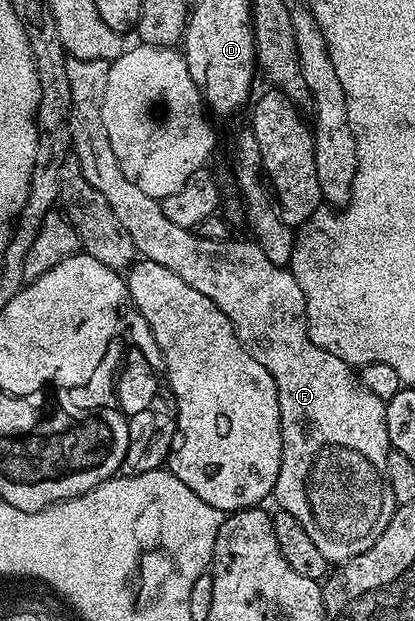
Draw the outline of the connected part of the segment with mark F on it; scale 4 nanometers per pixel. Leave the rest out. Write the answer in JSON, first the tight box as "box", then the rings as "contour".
{"box":[68,60,398,563],"contour":[[[69,60],[68,63],[68,78],[70,79],[70,123],[68,124],[68,130],[72,132],[71,152],[74,154],[74,157],[80,160],[78,171],[88,180],[90,187],[95,187],[105,197],[106,203],[110,203],[110,211],[114,211],[114,215],[118,215],[118,223],[122,223],[122,227],[126,227],[126,232],[130,234],[130,239],[134,239],[137,254],[143,260],[153,261],[170,271],[174,271],[174,275],[178,275],[178,279],[190,283],[190,287],[194,287],[194,291],[202,291],[202,295],[206,295],[206,299],[213,301],[227,315],[230,323],[235,327],[237,335],[240,336],[241,343],[250,351],[250,355],[254,355],[254,359],[258,359],[258,363],[262,363],[262,367],[266,367],[270,371],[270,375],[278,387],[280,434],[282,435],[282,459],[280,460],[280,470],[278,471],[278,479],[276,480],[276,488],[274,490],[274,501],[280,504],[277,506],[283,512],[294,515],[294,519],[298,519],[298,523],[302,523],[302,527],[306,527],[306,535],[310,535],[312,542],[318,546],[318,551],[322,551],[322,555],[329,563],[352,561],[358,555],[370,551],[370,547],[374,547],[374,543],[378,543],[378,539],[382,539],[382,533],[386,531],[386,527],[390,527],[392,517],[398,508],[398,502],[388,478],[390,446],[386,429],[385,398],[374,395],[369,389],[365,389],[360,384],[353,366],[347,365],[342,359],[338,359],[338,355],[330,355],[330,351],[322,351],[322,347],[318,347],[318,343],[314,343],[310,339],[308,334],[308,316],[304,310],[304,292],[298,283],[296,273],[291,268],[270,263],[270,259],[266,259],[266,255],[262,252],[260,246],[251,240],[248,240],[248,242],[231,239],[224,242],[211,242],[200,237],[196,231],[178,227],[178,223],[170,223],[170,219],[166,219],[166,215],[162,215],[162,207],[159,200],[146,195],[146,191],[138,191],[138,187],[134,187],[134,183],[130,183],[126,179],[126,175],[110,147],[110,139],[106,136],[106,126],[102,124],[102,95],[106,95],[108,67],[109,62],[107,61]]]}

